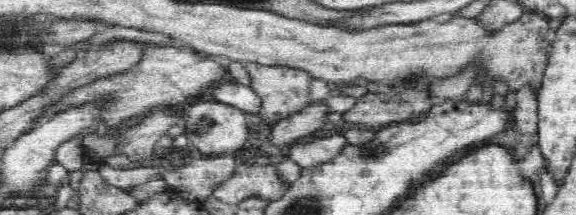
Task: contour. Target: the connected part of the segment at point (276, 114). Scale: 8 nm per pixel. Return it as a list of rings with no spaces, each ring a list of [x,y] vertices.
[[[247,62],[244,67],[250,76],[251,88],[260,99],[260,127],[262,129],[275,127],[278,122],[282,122],[293,113],[298,112],[308,102],[313,80],[310,72],[283,64],[265,66],[256,62]]]

